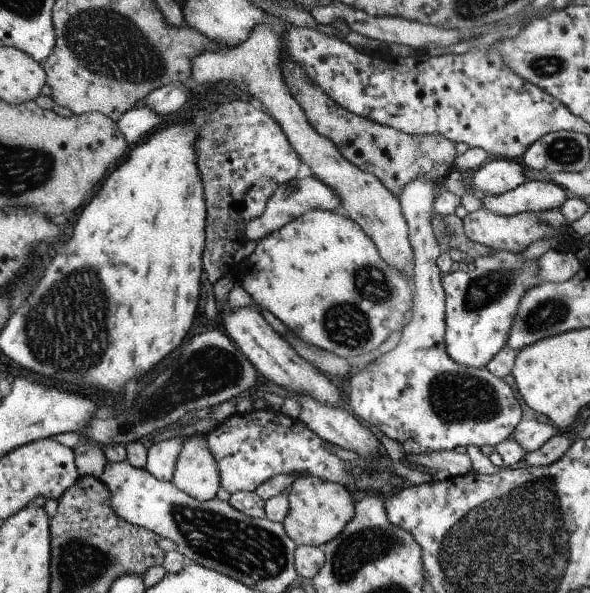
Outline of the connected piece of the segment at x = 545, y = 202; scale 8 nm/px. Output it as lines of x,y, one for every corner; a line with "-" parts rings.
526,180
517,189
500,196
484,196
483,207
500,216
514,216
520,213
542,213
560,209
567,201
566,191
553,182

